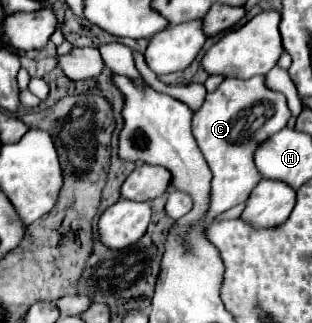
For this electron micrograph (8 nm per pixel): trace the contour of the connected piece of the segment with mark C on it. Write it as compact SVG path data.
M254 76L248 80L228 78L214 92L206 94L204 104L192 118L194 140L212 172L210 204L202 216L204 226L212 224L218 214L246 202L254 186L262 180L262 174L258 174L254 166L254 150L260 142L282 130L288 118L290 110L286 106L286 98L280 92L268 90L264 86L264 76Z

